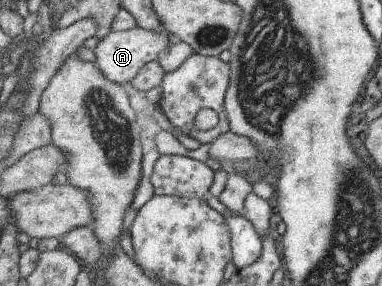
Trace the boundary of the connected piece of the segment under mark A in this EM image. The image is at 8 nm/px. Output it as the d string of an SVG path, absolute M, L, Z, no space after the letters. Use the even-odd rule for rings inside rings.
M139 25L130 31L111 33L104 38L95 50L99 68L113 81L120 85L133 83L141 69L153 61L159 61L168 54L175 41L165 31L149 30Z

